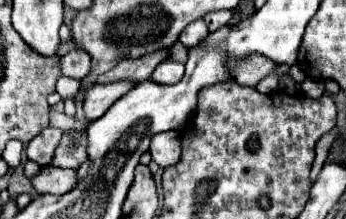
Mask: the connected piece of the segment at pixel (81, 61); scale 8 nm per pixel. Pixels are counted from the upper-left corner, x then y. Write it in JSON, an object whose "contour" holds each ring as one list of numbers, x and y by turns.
{"contour":[[80,48,70,50,68,54,60,56,60,68,62,68,62,76,82,80,90,72,90,56]]}

